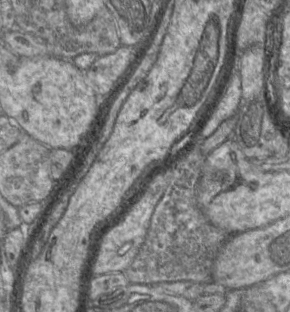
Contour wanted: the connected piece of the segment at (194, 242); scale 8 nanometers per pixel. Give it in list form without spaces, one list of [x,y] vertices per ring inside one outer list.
[[[198,142],[196,148],[172,168],[172,178],[152,214],[145,241],[133,262],[123,272],[130,284],[152,286],[178,281],[204,283],[212,279],[215,257],[230,235],[212,225],[197,202],[197,187],[205,157]]]

